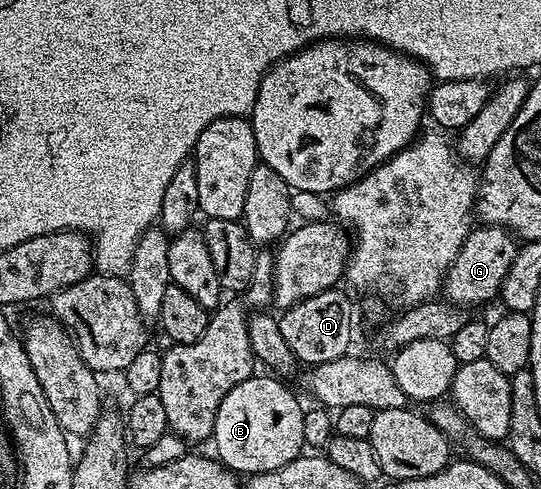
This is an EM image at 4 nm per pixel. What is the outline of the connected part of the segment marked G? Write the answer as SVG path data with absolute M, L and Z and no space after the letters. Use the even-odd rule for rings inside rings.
M480 227L469 231L461 253L445 275L443 296L448 303L470 306L469 304L485 304L488 300L496 301L503 286L503 278L507 278L507 270L511 270L511 262L515 262L519 244L514 233L508 228Z

